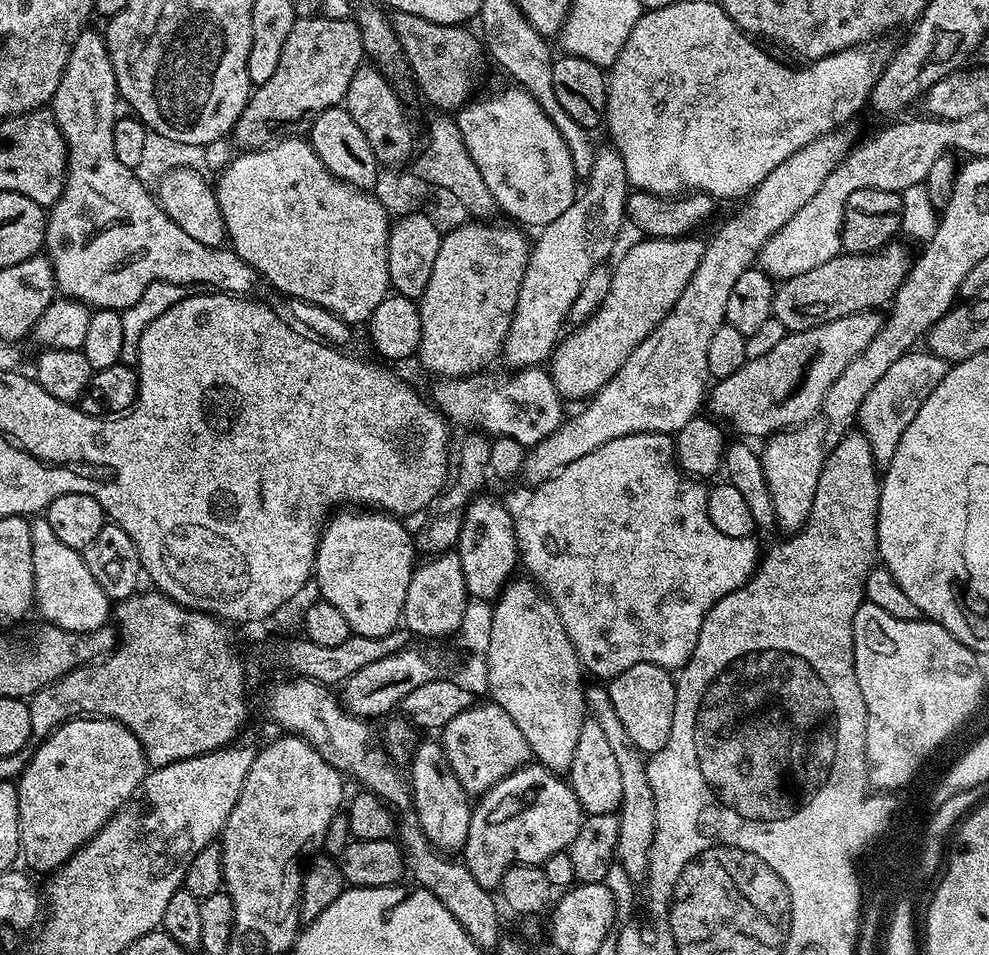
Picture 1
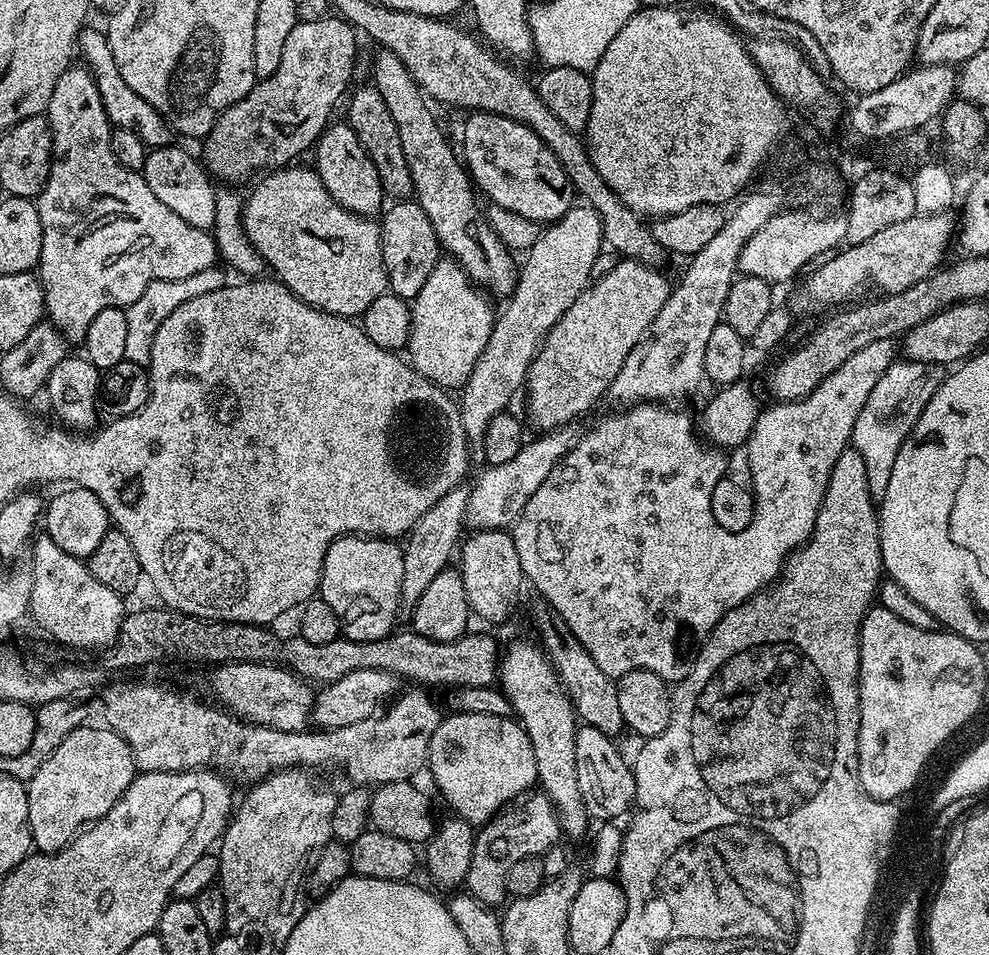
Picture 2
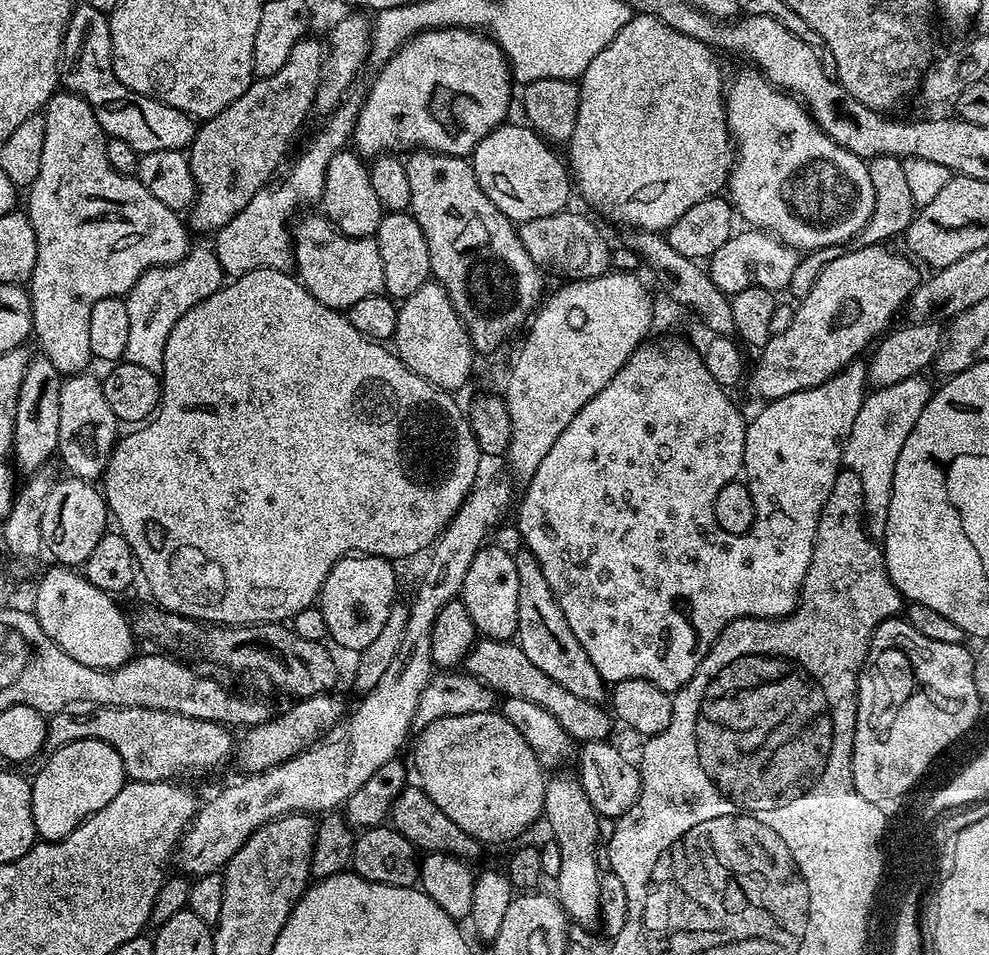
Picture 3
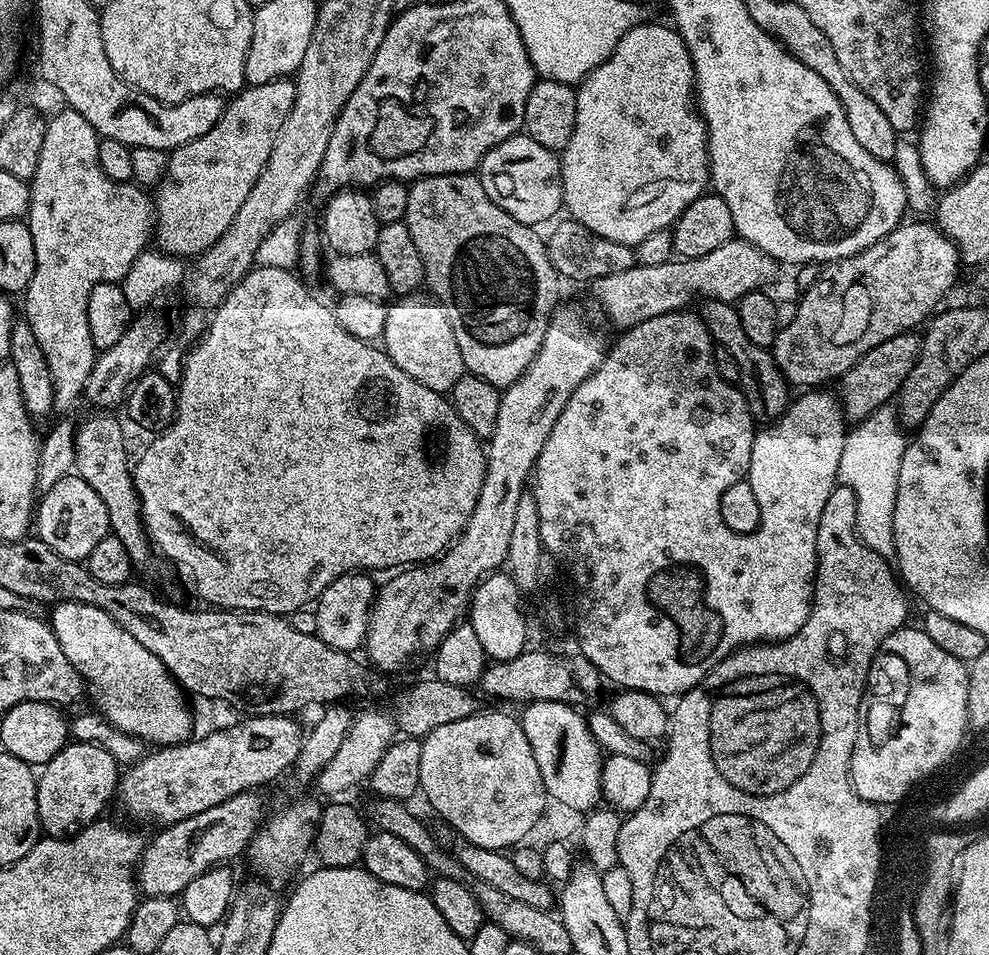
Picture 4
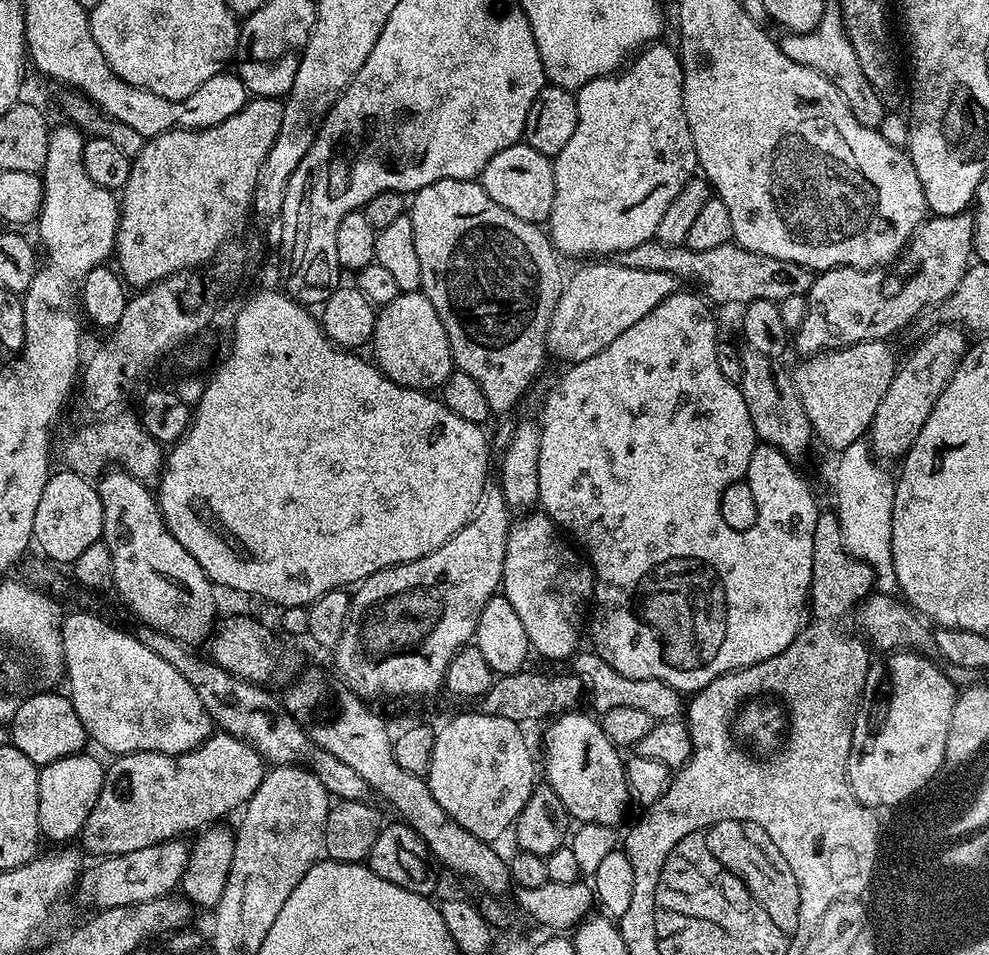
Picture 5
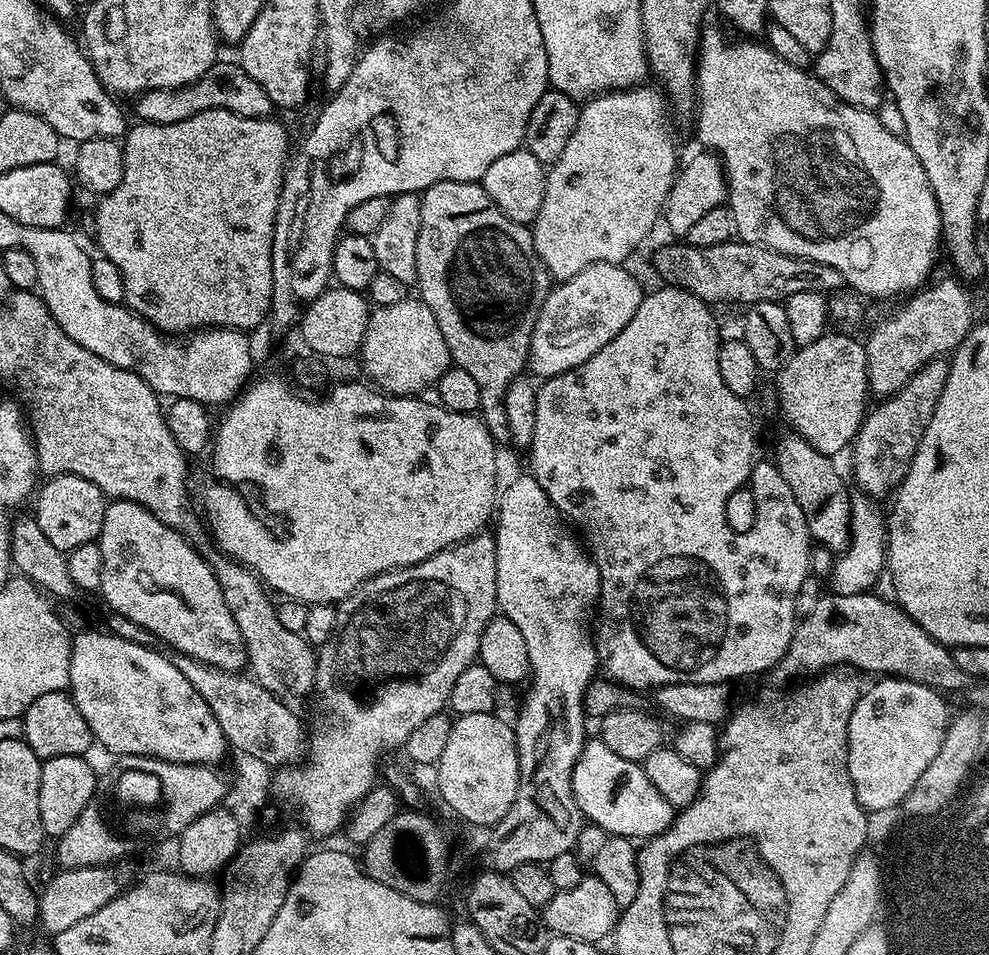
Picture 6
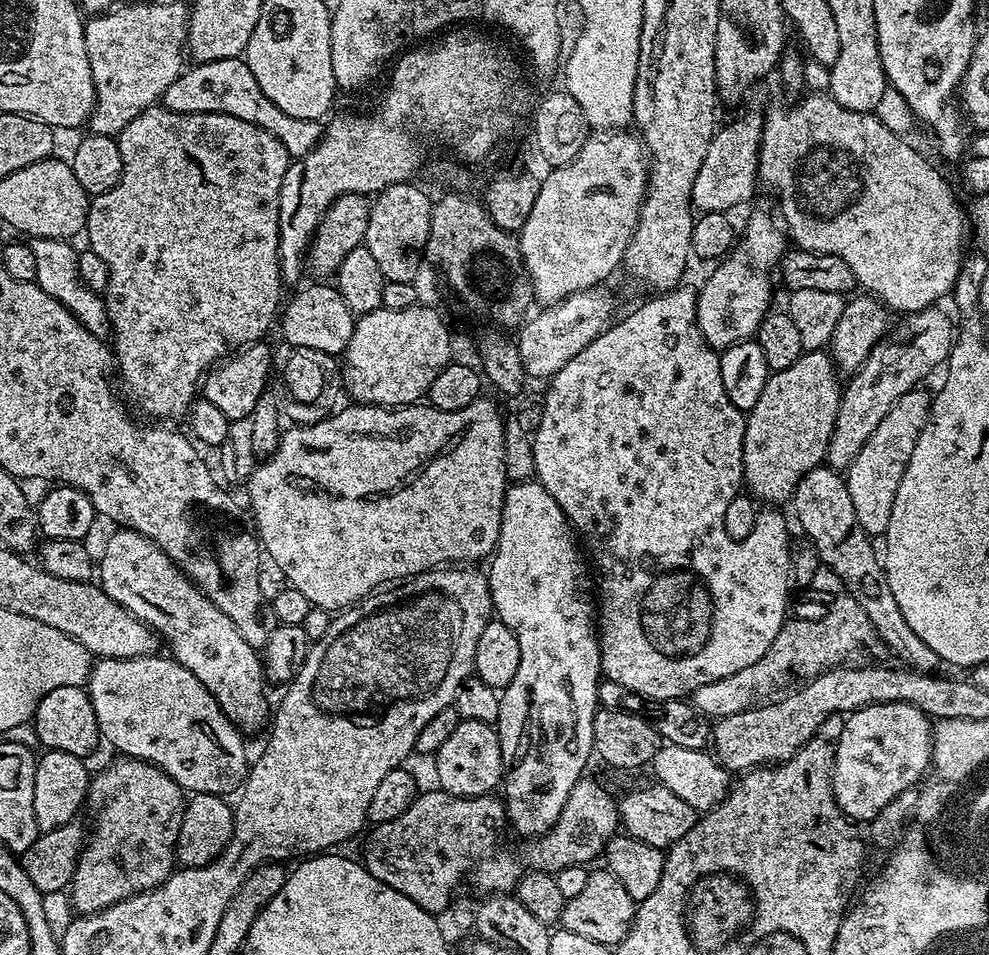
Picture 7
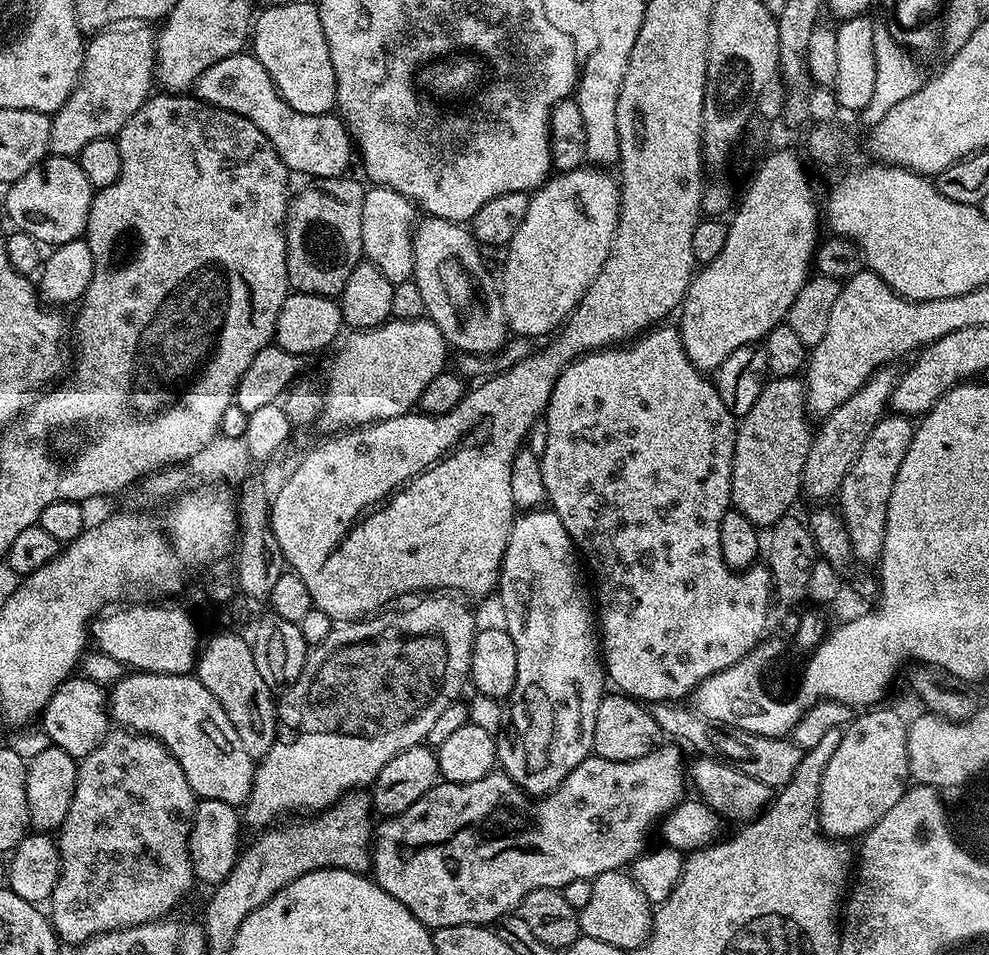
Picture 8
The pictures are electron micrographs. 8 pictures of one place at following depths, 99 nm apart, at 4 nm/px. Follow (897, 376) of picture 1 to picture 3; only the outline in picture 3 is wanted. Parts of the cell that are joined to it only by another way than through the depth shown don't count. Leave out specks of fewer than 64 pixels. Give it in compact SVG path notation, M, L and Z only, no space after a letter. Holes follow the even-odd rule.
M923 375L911 376L902 382L894 382L894 386L869 391L862 402L862 410L858 410L858 418L854 418L854 430L850 430L848 440L844 443L842 464L847 471L862 478L864 519L868 534L873 538L883 537L886 530L898 454L902 454L902 446L906 446L910 430L914 430L914 422L918 422L918 414L922 414L934 391L933 385L928 385L924 379Z

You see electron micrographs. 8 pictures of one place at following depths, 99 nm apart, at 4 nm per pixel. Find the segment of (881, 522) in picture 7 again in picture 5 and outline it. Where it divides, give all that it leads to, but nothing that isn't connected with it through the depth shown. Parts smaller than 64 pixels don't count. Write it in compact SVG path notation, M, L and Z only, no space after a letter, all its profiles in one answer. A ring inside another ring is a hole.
M940 327L944 328L930 333L909 354L908 361L905 364L903 361L897 367L882 402L878 402L878 414L874 414L866 439L873 456L881 462L899 461L910 450L922 426L926 426L926 418L930 418L930 410L934 410L934 402L942 398L942 390L946 390L950 378L954 378L954 370L958 370L966 354L970 343L969 337L959 327Z

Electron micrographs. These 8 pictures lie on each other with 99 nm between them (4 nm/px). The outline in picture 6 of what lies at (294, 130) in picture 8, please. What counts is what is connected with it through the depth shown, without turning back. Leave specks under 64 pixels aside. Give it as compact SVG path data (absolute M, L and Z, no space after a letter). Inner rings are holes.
M217 62L203 78L192 84L181 88L155 88L143 93L136 102L136 112L140 115L137 117L149 124L182 122L182 118L194 118L194 114L202 114L215 108L230 110L246 118L268 118L274 112L270 94L266 94L266 90L262 90L262 86L258 86L258 82L254 82L254 78L250 78L250 74L246 74L246 70L236 62Z

